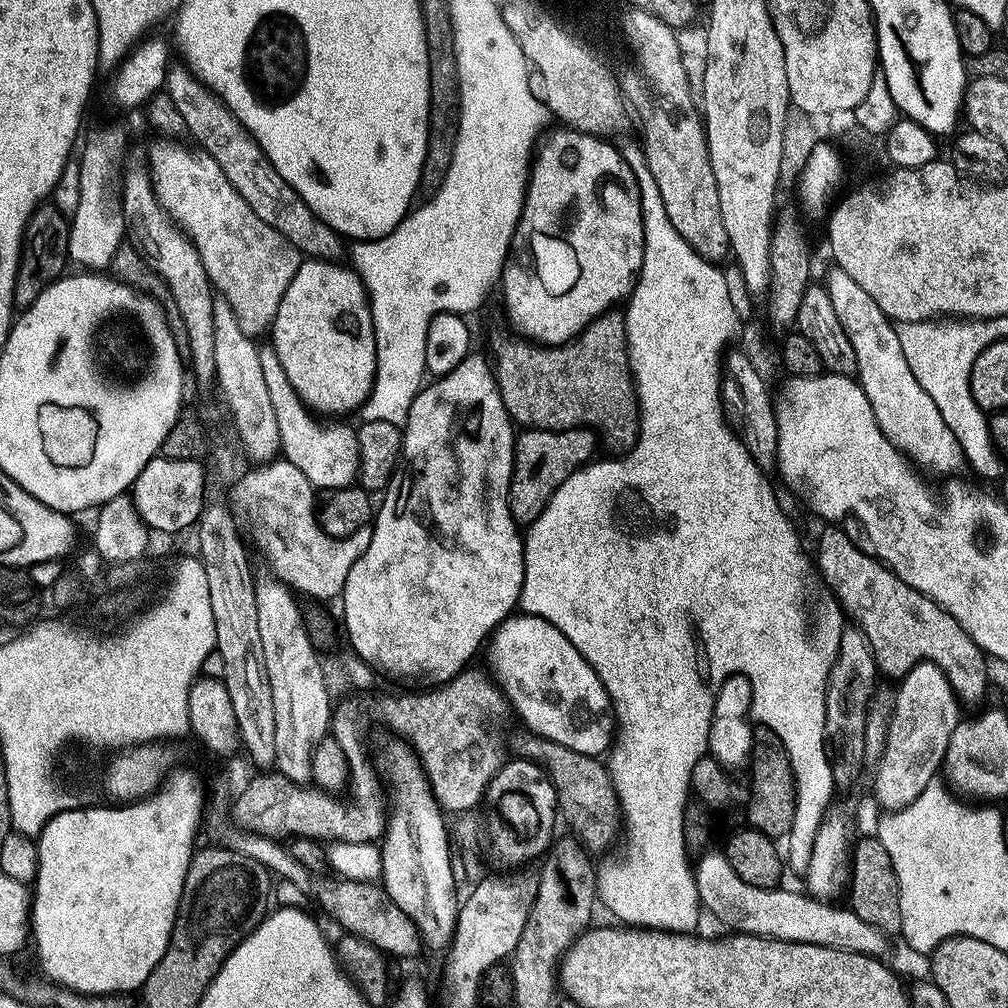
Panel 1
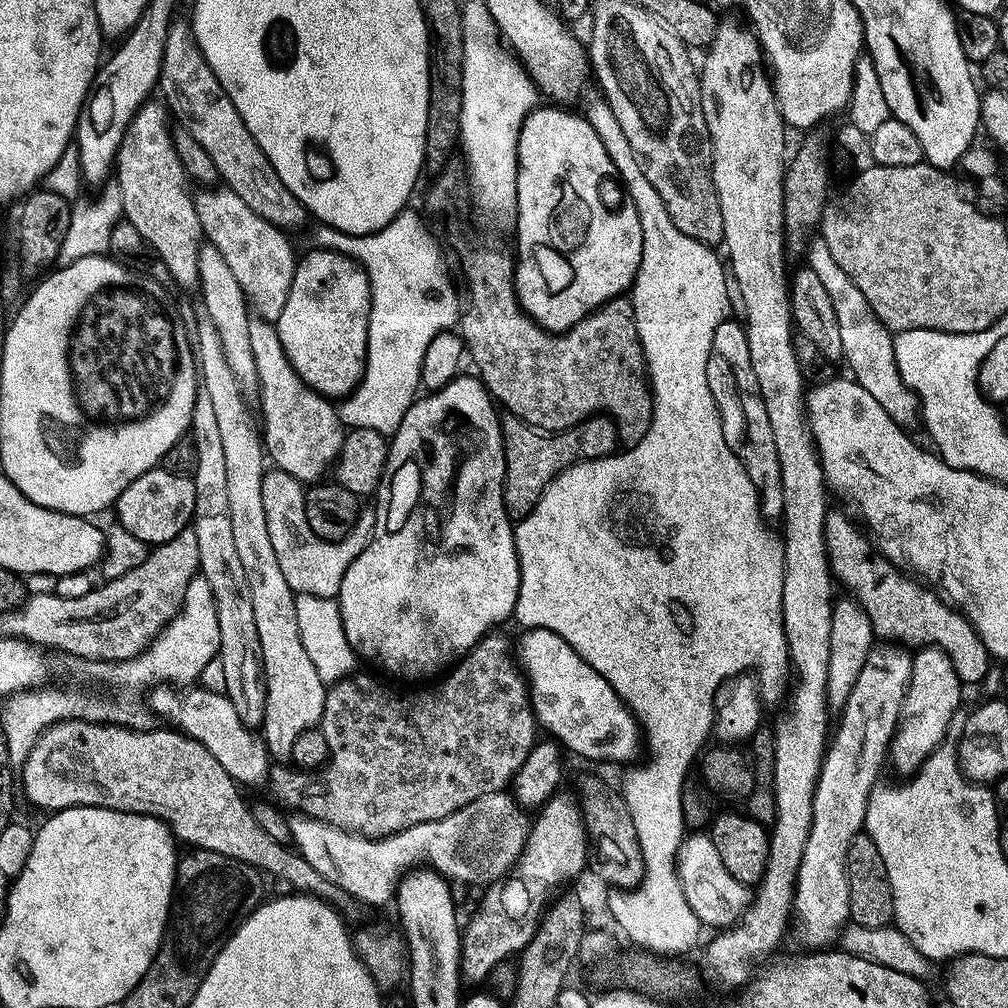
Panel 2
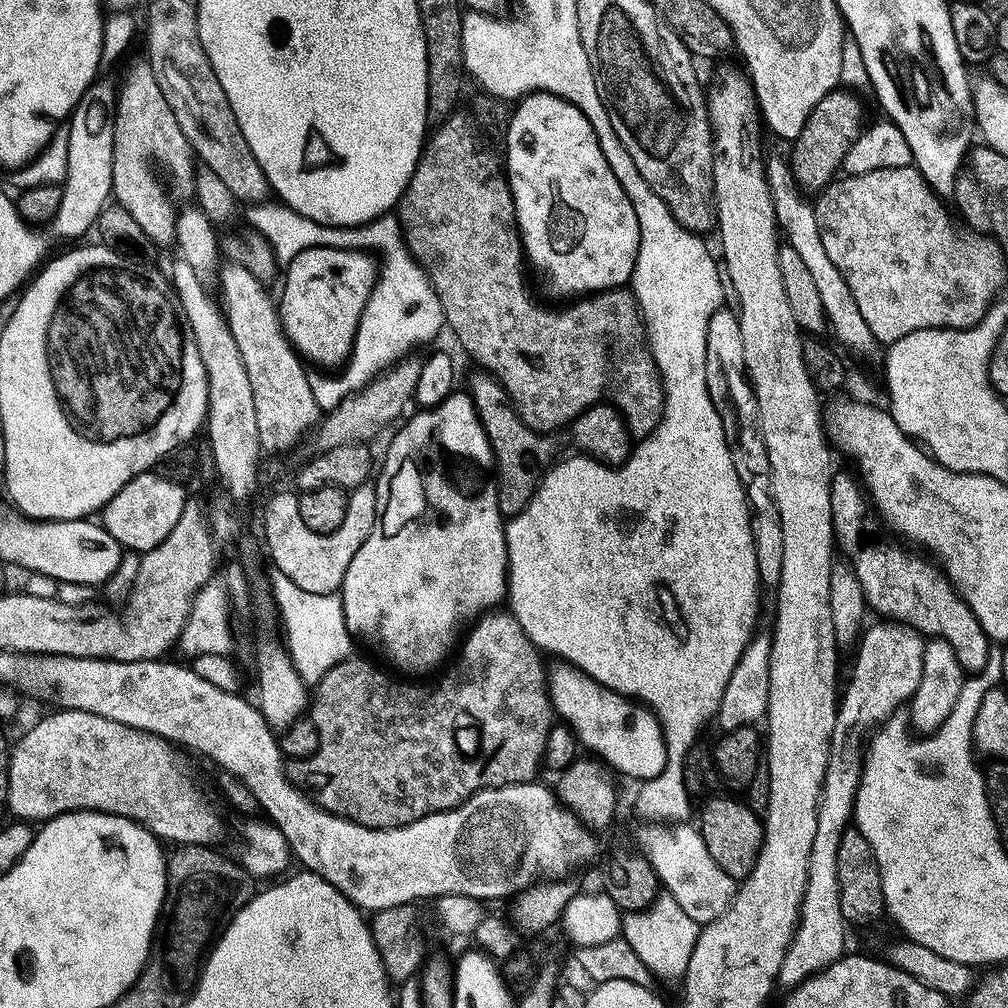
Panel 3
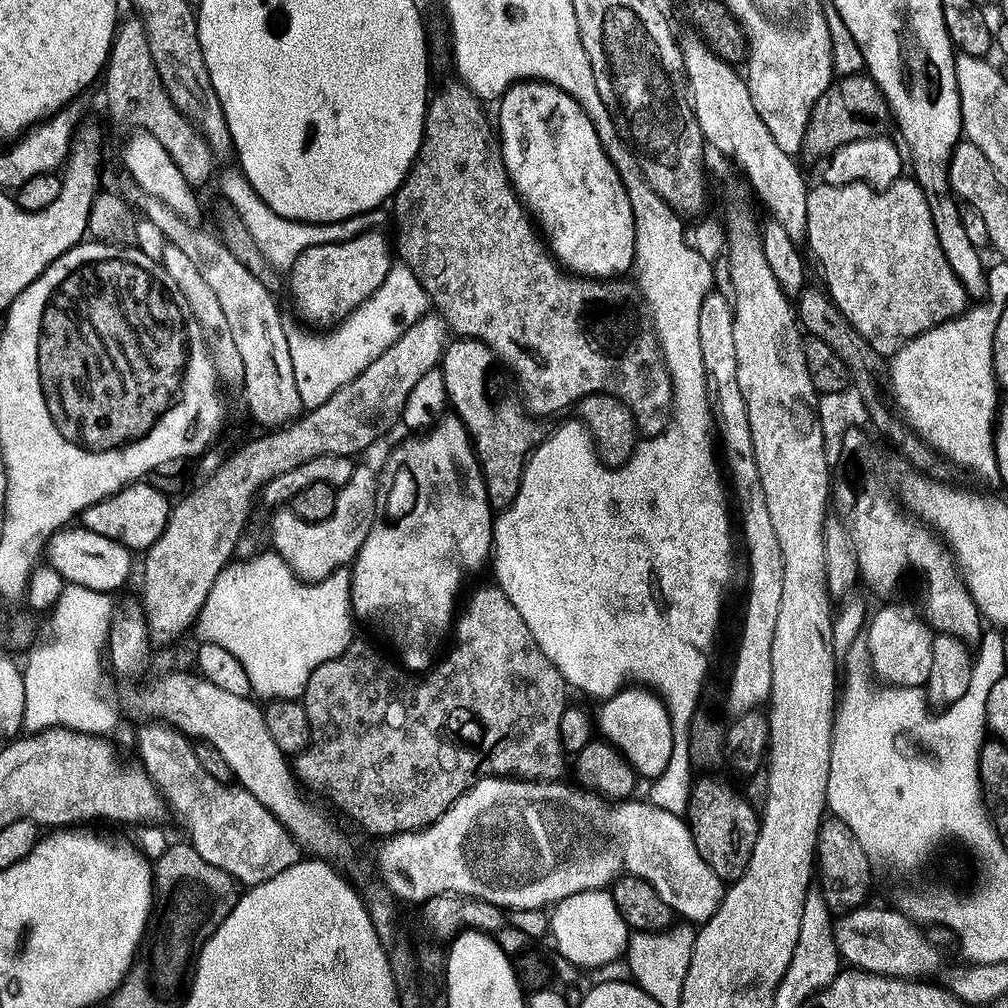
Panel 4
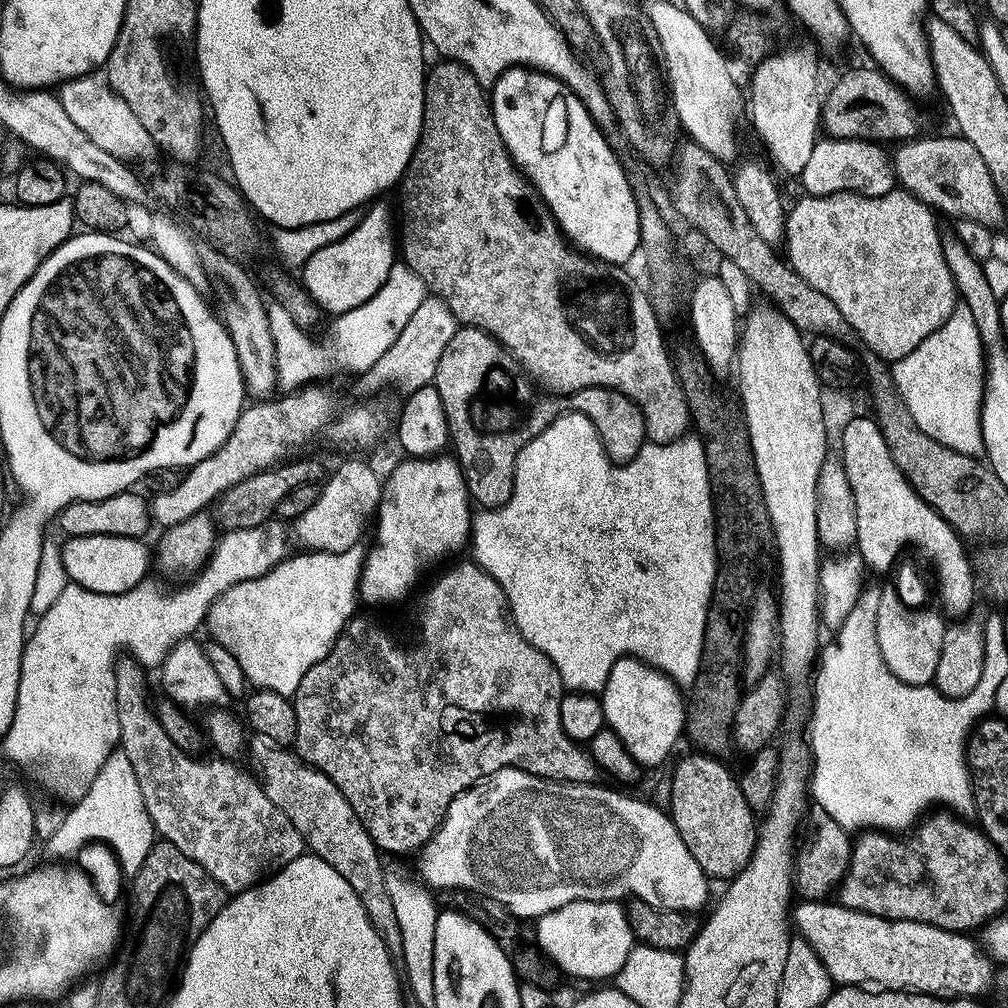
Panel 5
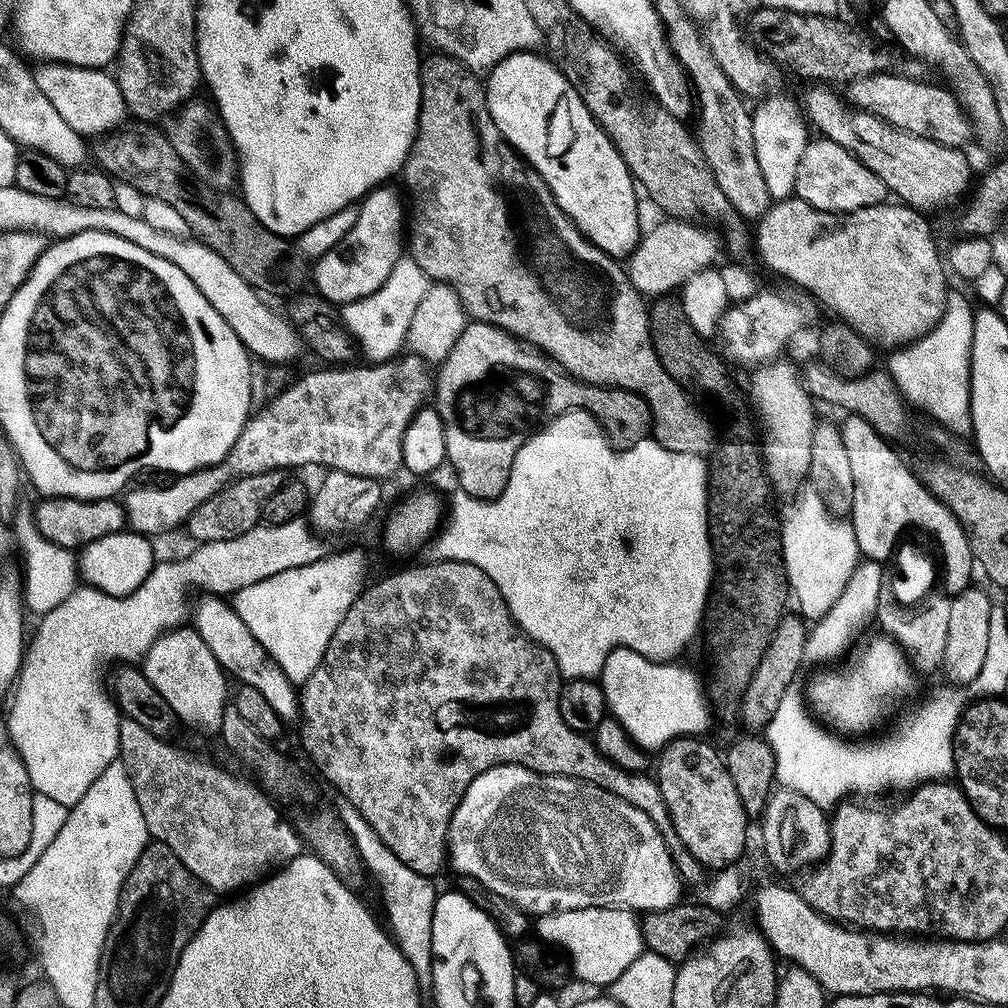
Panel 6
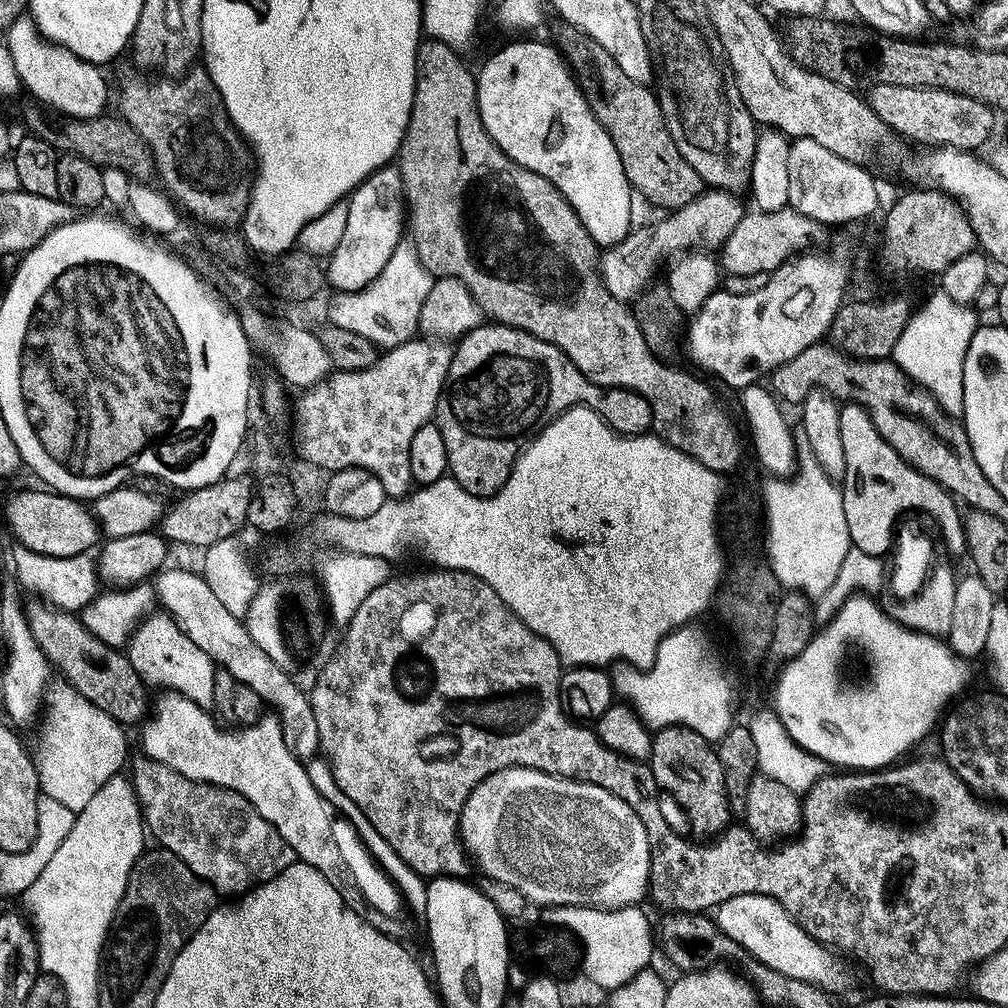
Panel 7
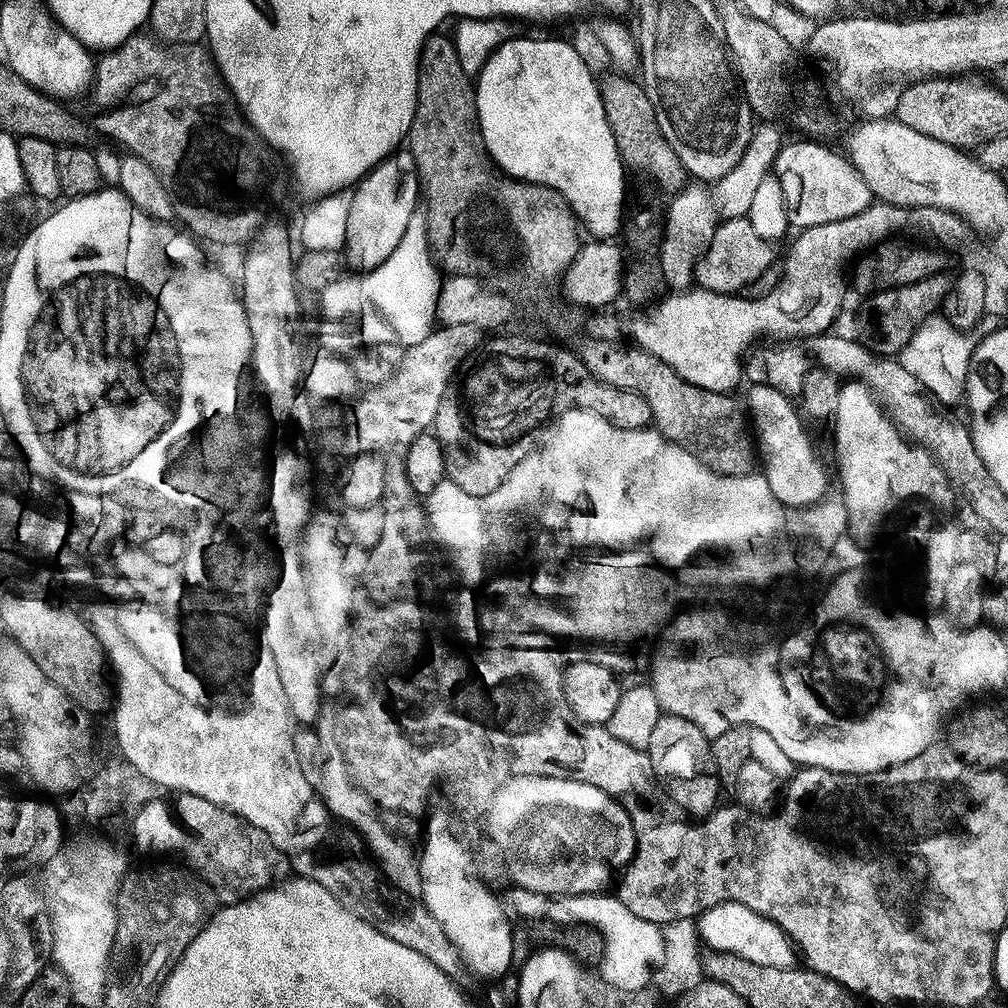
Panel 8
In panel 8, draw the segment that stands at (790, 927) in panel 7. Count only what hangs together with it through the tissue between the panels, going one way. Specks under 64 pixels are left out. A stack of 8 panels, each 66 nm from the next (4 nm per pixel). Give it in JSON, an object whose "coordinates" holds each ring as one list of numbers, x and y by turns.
{"coordinates":[[726,902,701,912,698,917,699,939,713,953,737,956,760,966,793,967,794,945,770,920,738,902]]}

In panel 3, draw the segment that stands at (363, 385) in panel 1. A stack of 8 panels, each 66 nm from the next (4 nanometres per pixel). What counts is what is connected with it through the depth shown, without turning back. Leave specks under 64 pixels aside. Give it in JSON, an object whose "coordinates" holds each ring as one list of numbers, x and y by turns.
{"coordinates":[[311,248,292,259,285,272,278,309,289,342,309,365,339,369,352,352,358,322,376,286,377,261,355,248]]}

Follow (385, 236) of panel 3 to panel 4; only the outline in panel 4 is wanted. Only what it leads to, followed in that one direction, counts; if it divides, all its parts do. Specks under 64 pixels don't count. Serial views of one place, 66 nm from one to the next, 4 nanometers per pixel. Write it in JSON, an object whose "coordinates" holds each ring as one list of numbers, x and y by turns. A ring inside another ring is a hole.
{"coordinates":[[232,168,226,169,220,176,219,195,228,200,230,206,234,206,234,210,238,210,238,218,242,218,246,230,250,230,254,246,262,250,262,258,266,258,266,262,270,262,272,268,280,270,283,269,283,264,284,267,292,265,306,250,319,244,338,244,341,240,350,240,357,235,358,227,356,228,355,219,339,220,329,224,311,224,282,218,282,214,274,214,274,210,270,210,270,206,266,206,266,202,258,198,258,194,252,189,243,172],[393,263,386,274,382,286,374,290,374,294,363,304,357,306,345,320,325,336,314,336,307,327,286,327,286,340,289,342,290,359,293,362,294,382,297,383,298,394,305,409,311,410,322,406,342,386,346,386,370,362,374,362,410,326,421,320,429,311,430,301,420,284,420,279,402,263]]}

